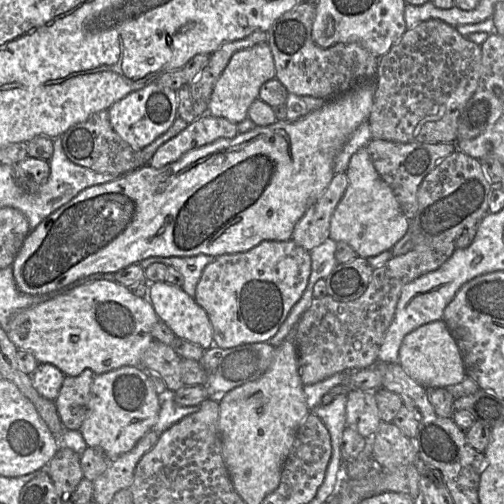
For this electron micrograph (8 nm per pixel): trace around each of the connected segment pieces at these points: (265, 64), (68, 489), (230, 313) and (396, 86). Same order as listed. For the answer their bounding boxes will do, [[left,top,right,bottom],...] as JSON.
[[208,43,275,123],[46,447,84,499],[194,239,310,347],[367,19,481,143]]

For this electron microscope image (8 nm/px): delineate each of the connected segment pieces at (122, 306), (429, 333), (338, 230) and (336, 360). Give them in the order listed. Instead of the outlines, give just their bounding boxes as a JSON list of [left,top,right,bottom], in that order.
[[6,280,160,376],[398,319,466,390],[329,147,410,258],[295,243,455,384]]

